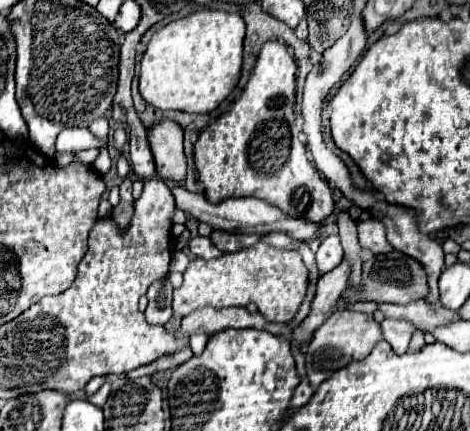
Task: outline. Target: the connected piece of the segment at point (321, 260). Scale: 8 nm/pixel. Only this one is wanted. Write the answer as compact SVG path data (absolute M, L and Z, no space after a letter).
M330 235L320 243L320 249L316 251L316 263L320 275L332 271L342 263L342 245L338 235Z

